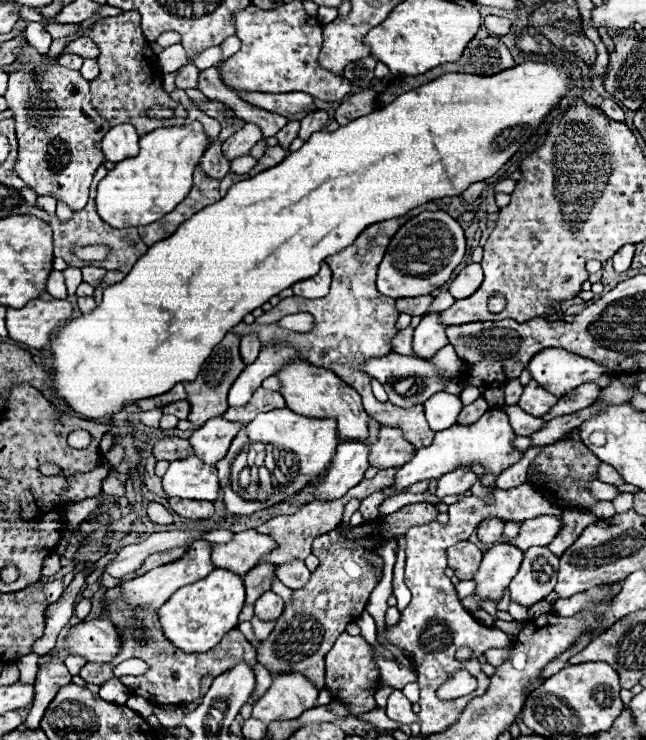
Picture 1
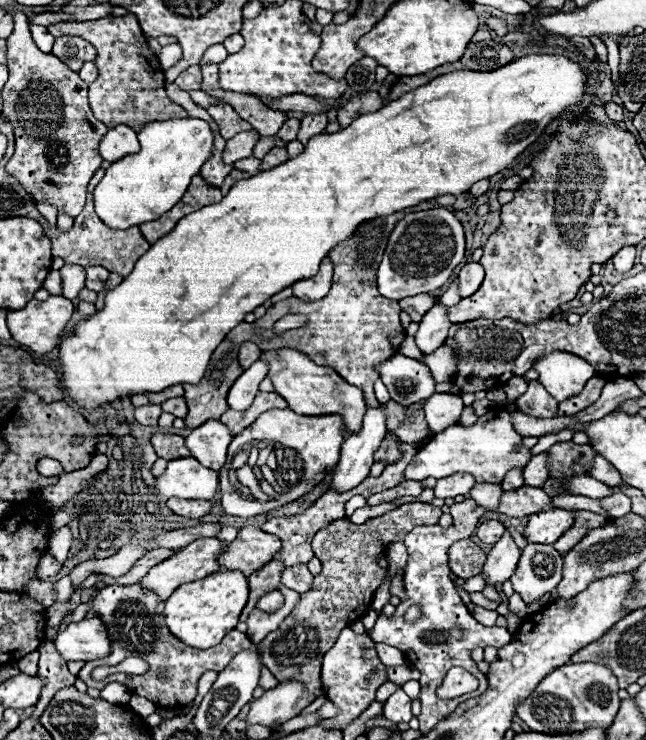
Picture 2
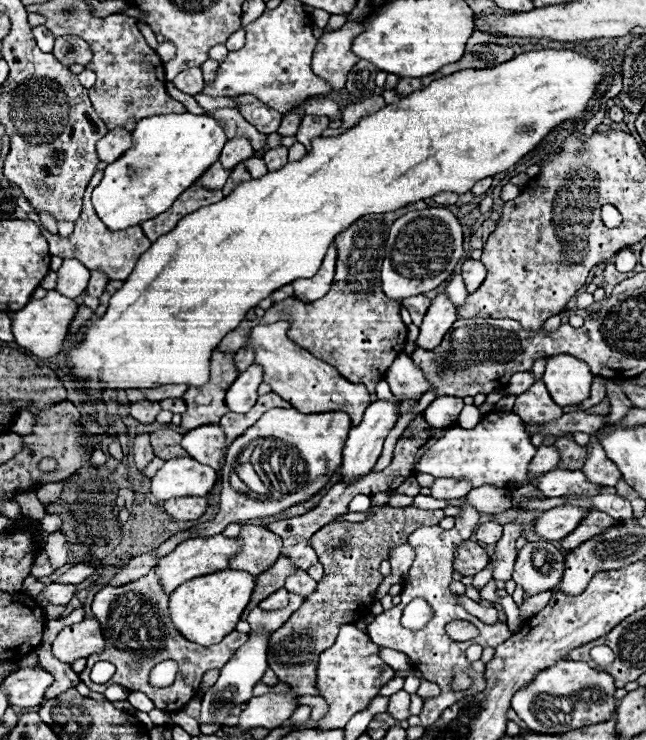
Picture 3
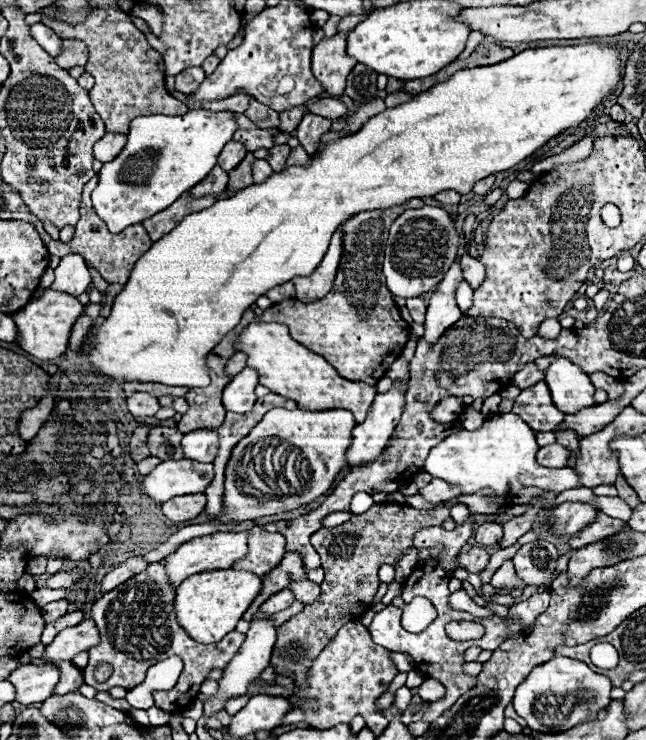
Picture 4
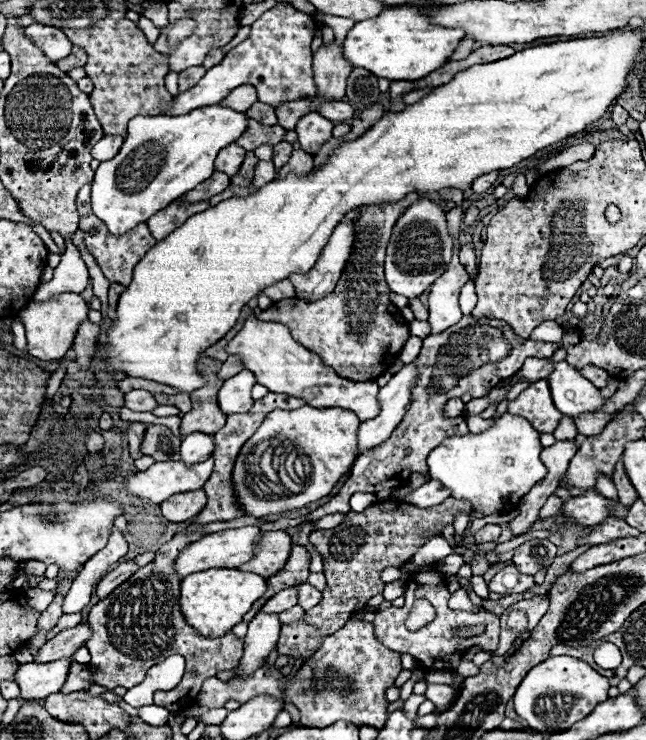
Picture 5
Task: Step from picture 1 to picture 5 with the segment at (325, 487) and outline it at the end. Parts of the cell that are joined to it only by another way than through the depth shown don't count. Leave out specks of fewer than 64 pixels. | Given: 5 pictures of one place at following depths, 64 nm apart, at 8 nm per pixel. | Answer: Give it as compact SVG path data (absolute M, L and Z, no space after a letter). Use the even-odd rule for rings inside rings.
M414 360L404 364L404 368L396 372L384 388L380 388L380 394L378 394L380 414L372 420L362 422L358 430L360 454L384 442L392 434L392 430L398 426L400 418L410 408L410 402L412 402L410 396L412 396L416 378L418 378L418 366Z

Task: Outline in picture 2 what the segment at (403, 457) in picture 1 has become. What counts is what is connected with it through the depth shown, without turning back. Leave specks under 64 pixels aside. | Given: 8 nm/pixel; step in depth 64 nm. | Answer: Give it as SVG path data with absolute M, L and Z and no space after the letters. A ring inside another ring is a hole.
M388 432L386 438L384 438L384 442L382 442L382 446L380 446L378 452L374 454L376 462L378 462L378 460L386 460L388 464L396 462L396 460L400 458L400 444L402 444L402 442L400 442L396 436L392 436L392 432Z

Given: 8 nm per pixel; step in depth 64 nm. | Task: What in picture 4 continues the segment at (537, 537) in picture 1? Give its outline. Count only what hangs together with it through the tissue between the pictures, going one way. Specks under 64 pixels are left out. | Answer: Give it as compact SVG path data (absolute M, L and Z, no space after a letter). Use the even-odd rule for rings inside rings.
M564 502L564 504L558 504L558 508L550 512L546 524L554 536L564 536L564 534L574 534L582 530L582 526L588 526L590 522L594 522L598 514L600 510L592 504Z

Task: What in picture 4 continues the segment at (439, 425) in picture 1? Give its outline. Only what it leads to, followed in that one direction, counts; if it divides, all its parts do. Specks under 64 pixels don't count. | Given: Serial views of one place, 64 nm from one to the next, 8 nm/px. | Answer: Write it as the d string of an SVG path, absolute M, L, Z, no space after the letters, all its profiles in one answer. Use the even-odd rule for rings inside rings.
M444 398L432 412L434 420L438 422L452 422L452 420L458 420L458 416L462 414L464 410L464 404L462 404L462 398Z

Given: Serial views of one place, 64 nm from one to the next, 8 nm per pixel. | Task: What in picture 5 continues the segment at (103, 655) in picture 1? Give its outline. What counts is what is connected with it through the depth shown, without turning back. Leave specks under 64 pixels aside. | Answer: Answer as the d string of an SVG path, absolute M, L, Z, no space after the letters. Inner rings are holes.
M78 624L76 628L62 630L52 640L48 640L38 650L38 654L34 654L34 662L40 664L40 662L54 662L58 658L66 658L74 654L78 648L82 648L90 636L92 636L92 630L88 624Z

